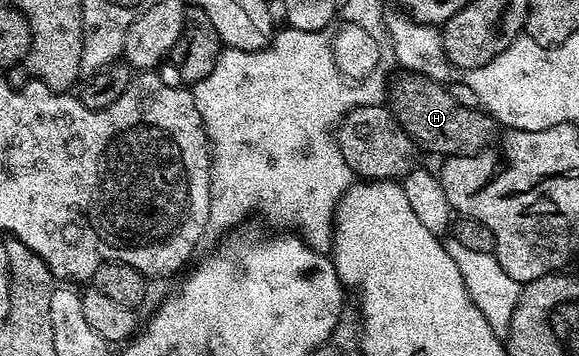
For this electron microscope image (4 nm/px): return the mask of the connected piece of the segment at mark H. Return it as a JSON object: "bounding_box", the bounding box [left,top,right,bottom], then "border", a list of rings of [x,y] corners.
{"bounding_box":[390,70,498,154],"border":[[[412,70],[409,76],[400,76],[390,88],[390,108],[396,120],[403,125],[406,134],[428,152],[444,152],[443,154],[480,154],[488,143],[498,136],[498,124],[493,117],[480,108],[458,106],[454,98],[450,98],[447,87],[441,81],[430,76],[422,76],[419,71]]]}

